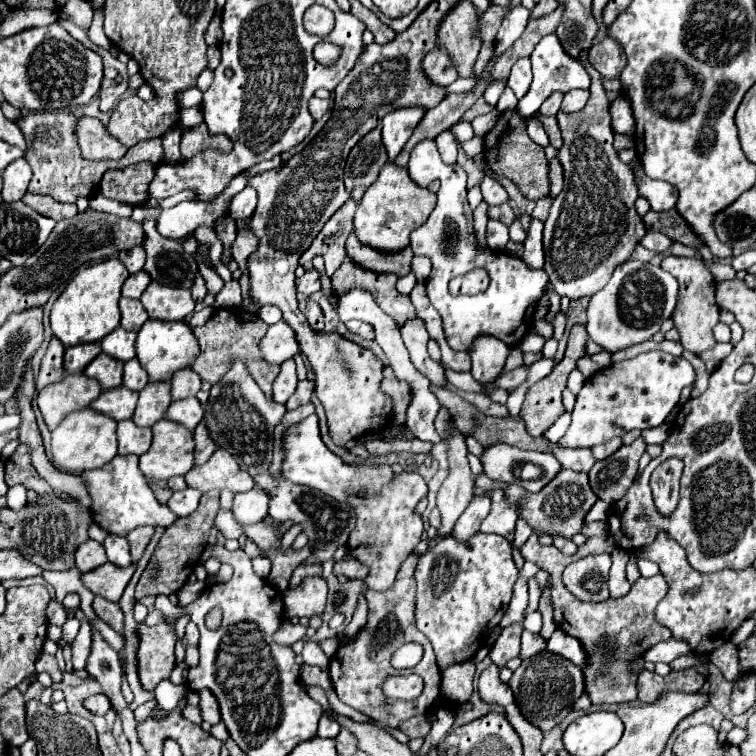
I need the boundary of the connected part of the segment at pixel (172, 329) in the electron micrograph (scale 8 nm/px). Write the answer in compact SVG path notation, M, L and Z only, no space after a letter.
M146 321L138 331L136 353L140 365L148 371L150 381L170 381L174 371L190 367L198 357L198 339L184 321Z

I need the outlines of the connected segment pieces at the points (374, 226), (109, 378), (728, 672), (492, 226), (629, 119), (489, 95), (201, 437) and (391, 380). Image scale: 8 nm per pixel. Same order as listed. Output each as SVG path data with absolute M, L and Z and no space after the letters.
M386 163L380 177L368 187L354 213L354 233L360 243L366 243L378 251L400 251L408 247L410 233L424 225L428 215L436 207L436 195L418 187L404 167Z
M100 353L88 367L86 367L86 375L94 377L100 381L102 389L114 389L122 385L122 361L112 359L104 353Z
M722 643L716 651L710 653L710 661L722 671L726 679L736 679L738 677L738 649L734 643Z
M490 219L488 221L488 233L486 233L486 239L488 239L488 245L492 251L504 251L506 243L508 243L508 227L500 221L494 221Z
M620 95L620 97L612 101L610 113L612 113L612 129L614 129L614 133L634 135L634 117L632 117L630 101L628 101L626 95Z
M492 83L488 89L486 89L486 93L484 93L484 99L486 99L486 103L488 105L492 105L492 107L496 107L496 103L498 103L498 97L500 97L500 93L504 91L504 83Z
M200 423L196 429L194 429L194 439L196 439L196 451L194 451L194 457L196 457L196 465L202 465L206 463L212 453L216 451L216 443L212 443L212 437L208 435L208 429L204 427L204 423Z
M390 367L384 369L384 381L382 381L382 389L392 397L394 401L394 423L402 425L406 419L406 409L408 403L412 399L412 391L408 387L408 383L396 379L394 371Z

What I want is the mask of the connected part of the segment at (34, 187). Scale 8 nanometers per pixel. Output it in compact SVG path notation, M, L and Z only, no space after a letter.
M64 111L28 113L26 117L16 119L16 125L22 129L26 143L28 143L28 151L26 151L24 159L30 163L30 167L34 171L28 191L40 193L40 195L50 195L60 203L76 203L78 197L92 197L98 191L98 183L108 169L120 169L120 167L128 167L132 163L142 163L142 161L160 165L164 161L164 149L162 149L160 139L148 139L144 143L138 143L136 147L128 149L126 157L122 157L118 161L86 161L80 155L80 147L78 147L78 139L76 139L76 117L72 113L64 113Z

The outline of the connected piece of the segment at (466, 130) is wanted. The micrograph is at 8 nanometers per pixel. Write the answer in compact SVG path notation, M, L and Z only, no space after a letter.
M466 121L456 123L456 125L452 127L452 133L456 135L458 141L466 141L466 139L472 139L472 137L474 137L474 131L472 131L470 123L466 123Z

